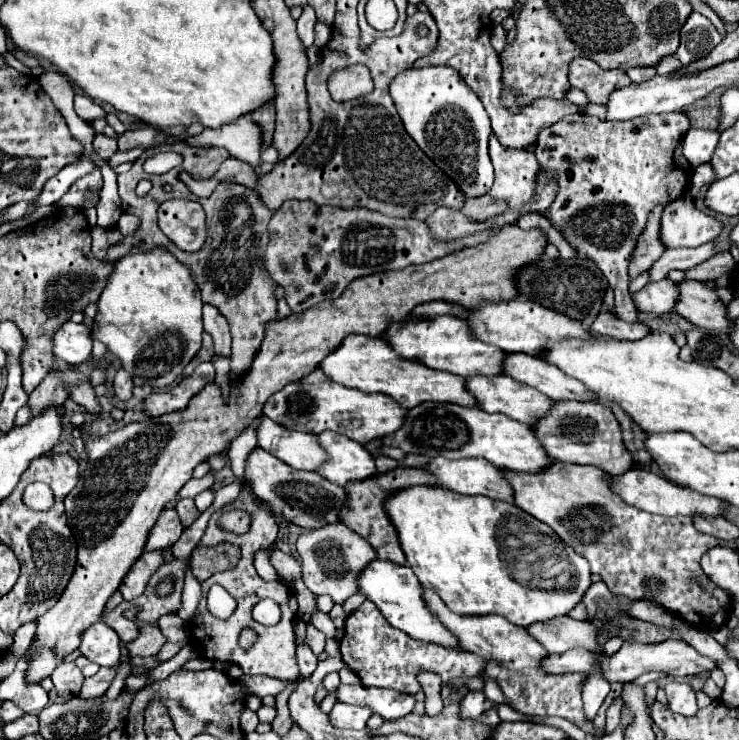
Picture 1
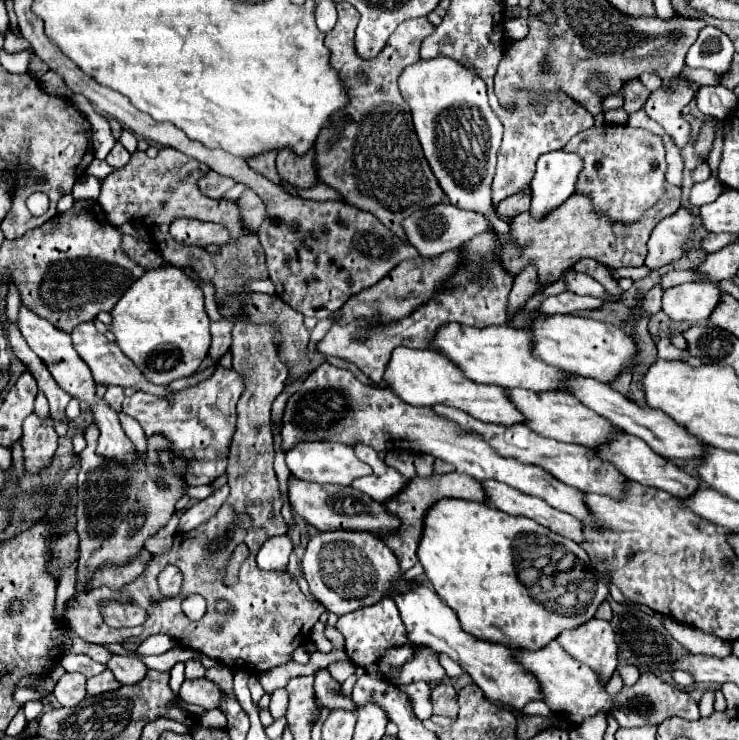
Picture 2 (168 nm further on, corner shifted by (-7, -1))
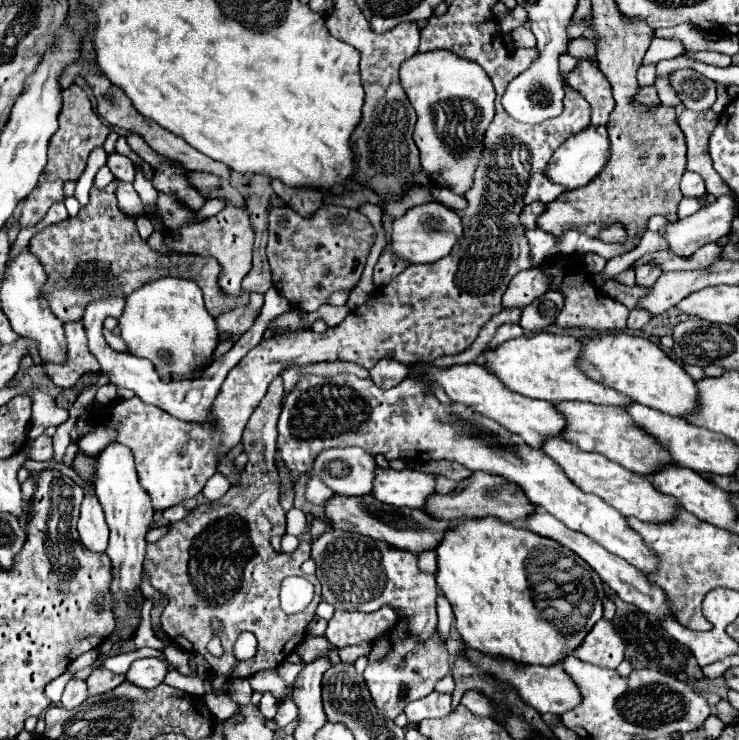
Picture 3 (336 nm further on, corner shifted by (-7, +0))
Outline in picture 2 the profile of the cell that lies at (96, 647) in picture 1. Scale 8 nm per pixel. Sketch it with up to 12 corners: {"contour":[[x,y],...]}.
{"contour":[[112,656],[108,668],[124,686],[142,682],[148,666],[140,658]]}

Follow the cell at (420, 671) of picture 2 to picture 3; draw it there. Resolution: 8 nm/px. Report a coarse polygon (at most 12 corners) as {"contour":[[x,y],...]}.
{"contour":[[328,531],[310,557],[334,609],[382,605],[436,633],[438,587],[414,553]]}

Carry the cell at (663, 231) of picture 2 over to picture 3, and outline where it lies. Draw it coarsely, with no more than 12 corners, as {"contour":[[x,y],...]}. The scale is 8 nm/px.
{"contour":[[640,265],[636,283],[652,287],[660,277],[658,265]]}

